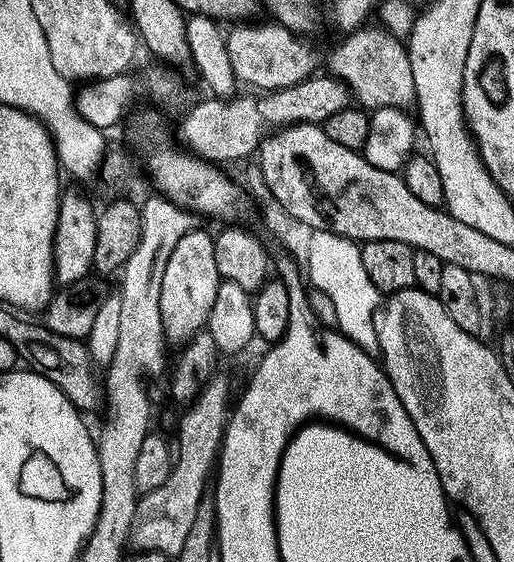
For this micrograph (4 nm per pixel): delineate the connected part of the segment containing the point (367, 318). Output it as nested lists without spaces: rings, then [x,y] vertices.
[[[321,230],[311,243],[311,268],[305,271],[305,275],[312,288],[323,290],[333,299],[338,330],[364,351],[374,352],[377,347],[375,316],[381,303],[381,293],[365,269],[360,244],[329,230]]]

